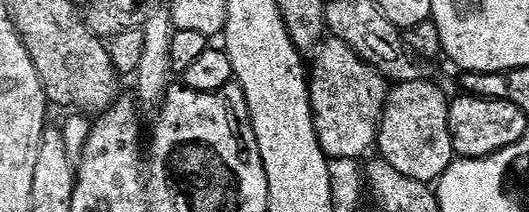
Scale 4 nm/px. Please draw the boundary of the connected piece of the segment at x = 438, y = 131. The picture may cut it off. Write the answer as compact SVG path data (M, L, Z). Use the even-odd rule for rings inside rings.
M427 78L409 83L397 83L388 92L384 112L380 118L380 134L376 137L379 158L394 165L402 177L410 177L419 183L435 184L454 162L454 152L450 141L450 121L448 120L449 96L444 96Z

